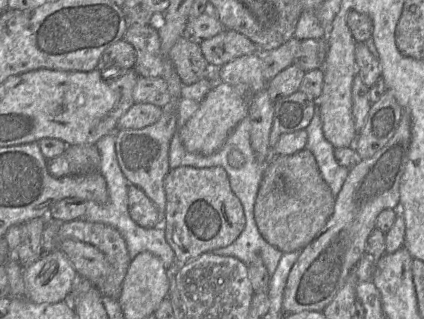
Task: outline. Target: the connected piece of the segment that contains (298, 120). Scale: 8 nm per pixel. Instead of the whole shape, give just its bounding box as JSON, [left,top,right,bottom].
[269,90,316,148]

